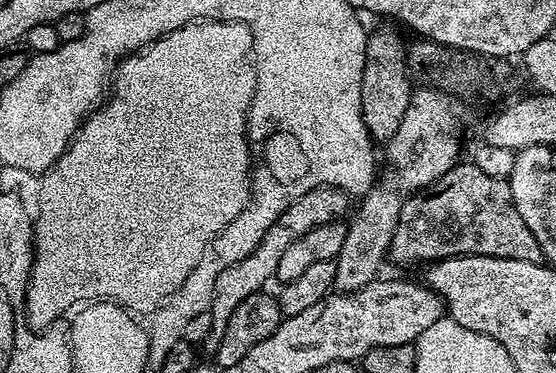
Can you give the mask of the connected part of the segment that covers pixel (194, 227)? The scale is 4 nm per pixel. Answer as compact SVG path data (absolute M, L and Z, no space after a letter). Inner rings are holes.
M193 20L189 26L178 28L143 50L127 55L116 67L114 77L112 106L108 106L104 114L96 114L96 118L84 126L80 142L72 146L71 153L56 166L44 185L39 251L32 255L32 275L22 301L23 308L28 309L28 318L32 318L32 326L52 322L60 310L68 310L68 306L72 306L72 302L80 302L80 298L103 297L103 294L120 298L120 301L140 310L155 306L157 299L179 286L188 270L195 268L204 254L209 253L212 241L224 231L226 224L243 212L252 197L254 155L248 145L248 113L256 91L256 63L252 53L252 33L246 23Z

